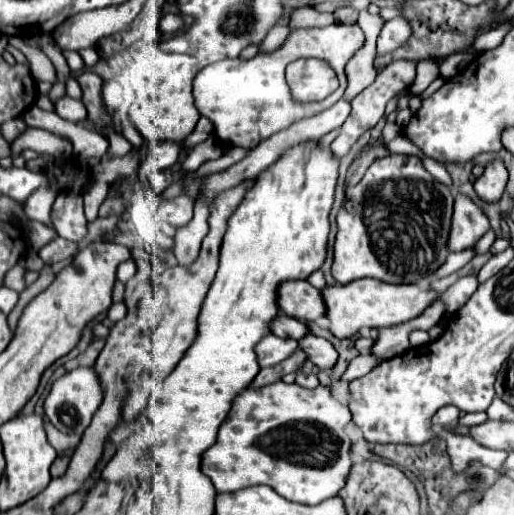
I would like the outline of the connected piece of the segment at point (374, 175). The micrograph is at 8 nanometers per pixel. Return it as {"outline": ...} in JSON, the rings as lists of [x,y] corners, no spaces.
{"outline":[[[391,154],[375,160],[363,180],[353,188],[347,188],[347,200],[337,214],[337,238],[333,248],[331,274],[339,284],[359,278],[377,278],[391,284],[415,284],[435,272],[447,256],[447,236],[451,228],[453,194],[437,182],[425,168],[419,156]]]}

